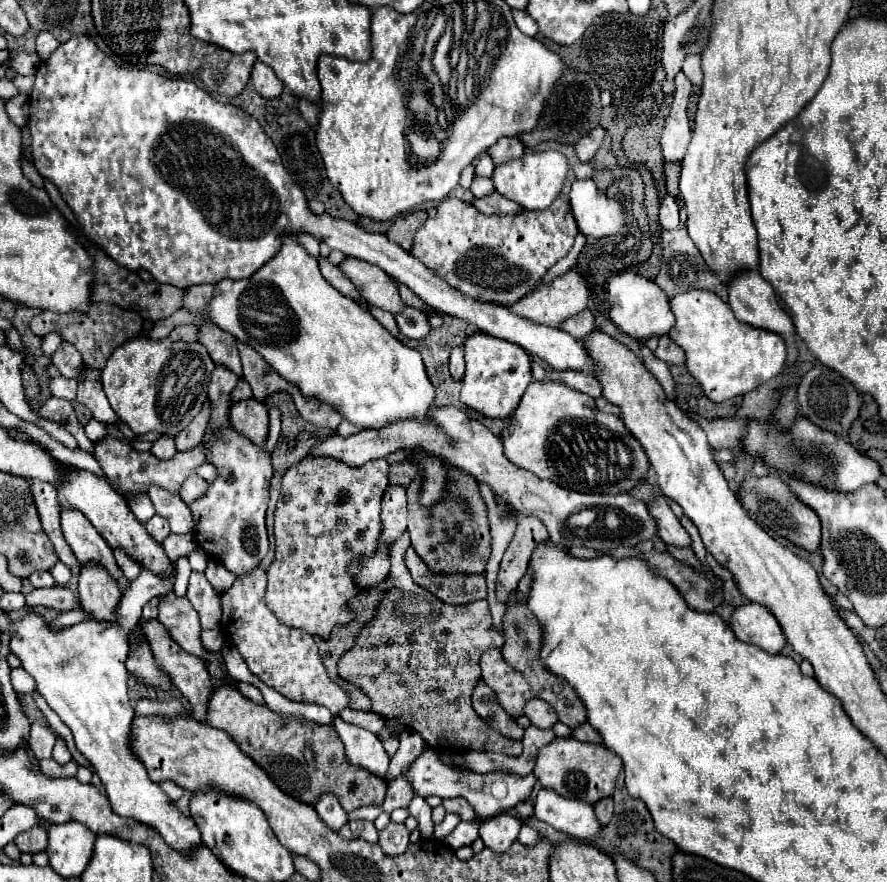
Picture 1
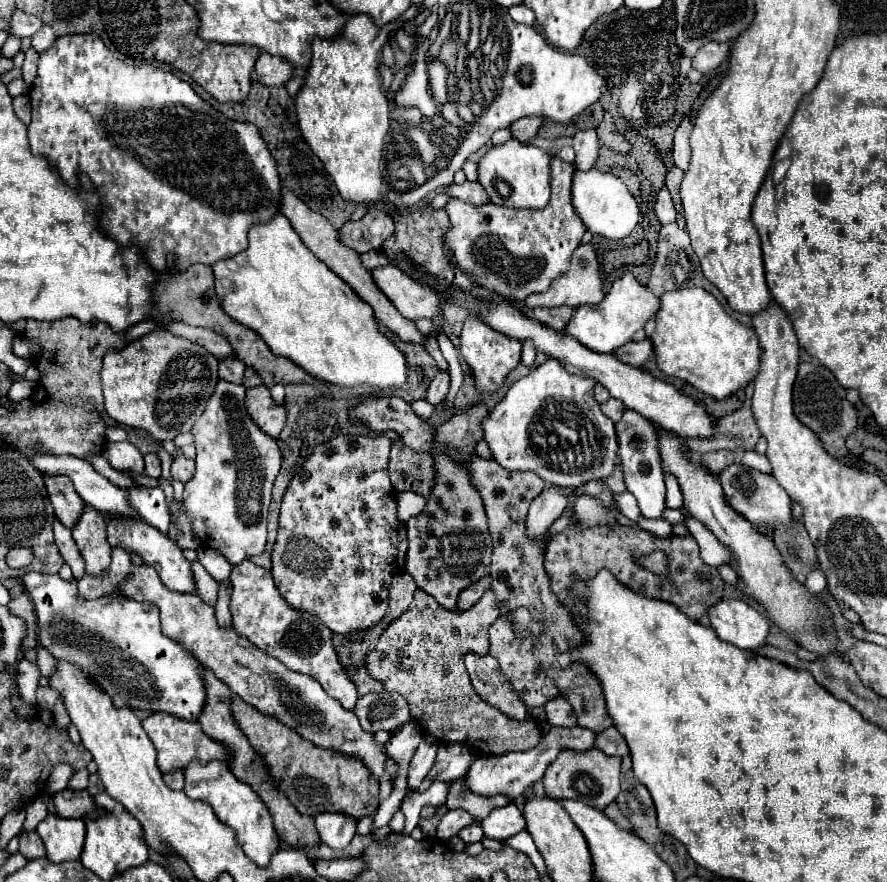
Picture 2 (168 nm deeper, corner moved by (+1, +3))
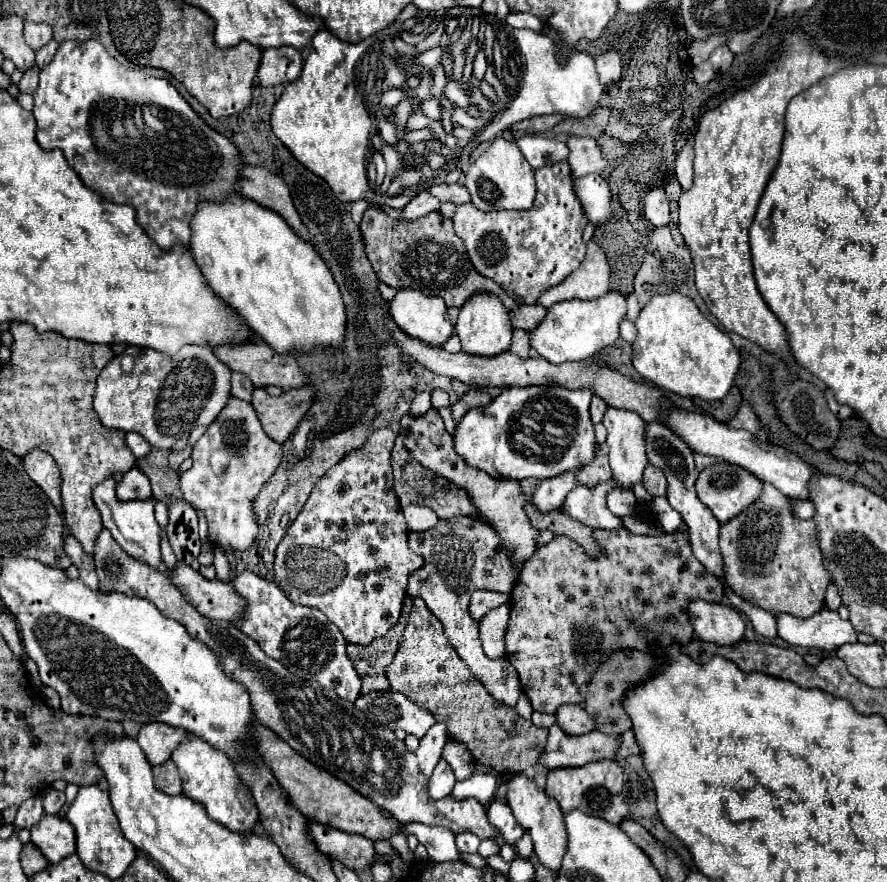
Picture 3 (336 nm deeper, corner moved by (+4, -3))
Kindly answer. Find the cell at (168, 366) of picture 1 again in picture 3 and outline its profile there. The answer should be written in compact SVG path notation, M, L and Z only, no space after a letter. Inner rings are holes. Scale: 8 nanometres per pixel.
M128 345L122 355L116 355L108 367L98 375L98 387L94 395L94 411L98 413L104 427L140 433L156 449L172 449L176 443L186 441L190 431L198 425L210 425L218 413L226 407L230 397L230 369L212 353L208 347L186 345L180 349L176 359L154 351Z

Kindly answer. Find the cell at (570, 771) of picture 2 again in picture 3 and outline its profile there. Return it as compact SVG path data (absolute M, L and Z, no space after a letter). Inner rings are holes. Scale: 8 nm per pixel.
M594 761L582 767L566 767L566 769L550 769L548 773L548 781L546 781L546 793L550 797L554 797L560 807L562 813L570 813L574 809L580 809L592 817L600 817L606 819L614 825L620 825L622 821L632 817L630 807L626 805L622 795L624 789L624 777L622 777L622 767L616 761Z

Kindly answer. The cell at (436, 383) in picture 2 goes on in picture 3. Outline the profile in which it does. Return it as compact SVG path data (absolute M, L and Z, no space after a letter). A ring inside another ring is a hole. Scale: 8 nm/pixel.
M424 391L424 393L416 395L416 399L412 401L412 405L410 405L410 415L412 415L412 417L418 417L418 415L426 413L430 407L432 407L432 405L430 405L430 393Z

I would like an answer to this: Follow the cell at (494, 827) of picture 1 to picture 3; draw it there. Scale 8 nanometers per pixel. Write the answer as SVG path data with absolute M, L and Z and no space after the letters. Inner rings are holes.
M492 801L490 803L490 807L488 807L488 821L502 833L502 837L508 843L516 843L524 835L524 829L514 819L510 807L506 803L502 803L502 801Z

